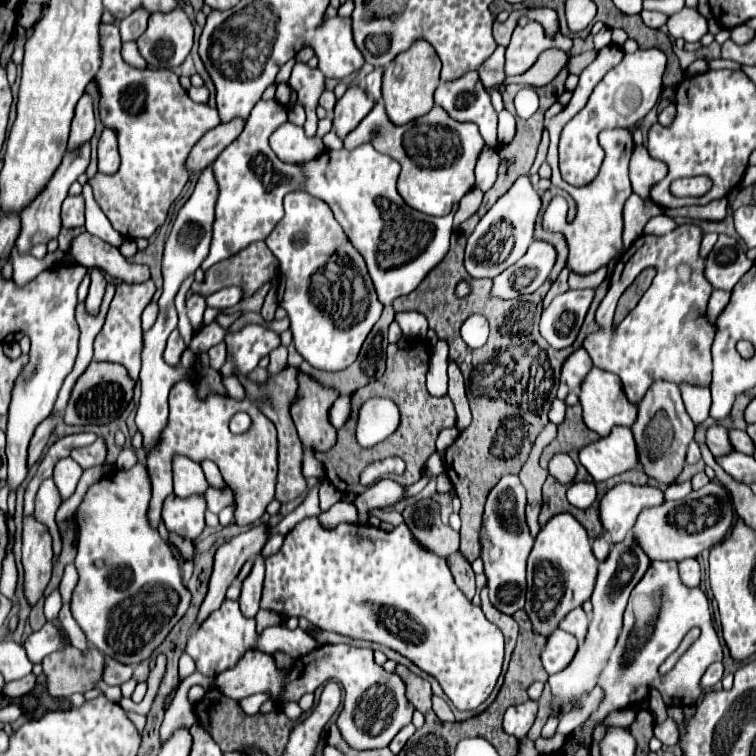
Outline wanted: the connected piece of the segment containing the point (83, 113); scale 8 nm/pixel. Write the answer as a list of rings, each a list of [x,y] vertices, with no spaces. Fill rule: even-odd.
[[[84,93],[76,105],[76,113],[72,119],[72,131],[70,131],[70,149],[78,149],[84,141],[88,141],[94,135],[96,119],[94,119],[94,103],[88,93]]]

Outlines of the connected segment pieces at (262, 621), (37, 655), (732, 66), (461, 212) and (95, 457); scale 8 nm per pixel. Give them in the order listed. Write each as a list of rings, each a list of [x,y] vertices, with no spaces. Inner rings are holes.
[[[260,609],[256,613],[256,631],[262,633],[266,627],[272,627],[272,625],[280,625],[280,615],[268,609]]]
[[[46,623],[40,631],[34,631],[26,639],[24,649],[26,649],[26,655],[32,663],[40,663],[46,655],[60,651],[64,647],[64,643],[66,643],[64,631],[52,623]]]
[[[713,59],[708,62],[709,70],[718,70],[718,69],[730,69],[730,70],[740,70],[741,65],[732,60],[726,59]]]
[[[472,189],[472,191],[460,201],[458,211],[454,213],[454,225],[460,225],[460,223],[466,221],[468,217],[472,217],[472,215],[478,211],[478,207],[480,207],[482,197],[484,197],[484,193],[482,193],[480,189]]]
[[[98,437],[92,445],[88,447],[78,447],[72,451],[72,459],[82,467],[82,469],[88,469],[88,467],[96,467],[96,465],[102,465],[106,461],[106,441],[102,437]]]

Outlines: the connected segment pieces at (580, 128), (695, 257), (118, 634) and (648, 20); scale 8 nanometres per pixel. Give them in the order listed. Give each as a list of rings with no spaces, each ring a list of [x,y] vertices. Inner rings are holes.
[[[640,49],[632,55],[624,55],[622,63],[610,69],[604,79],[596,85],[594,93],[588,99],[588,105],[564,127],[560,137],[560,173],[566,183],[574,187],[584,187],[594,181],[604,161],[604,151],[598,147],[598,133],[610,127],[628,127],[636,125],[658,101],[662,93],[662,75],[666,67],[666,55],[660,49]],[[628,85],[630,91],[640,95],[640,103],[628,115]]]
[[[678,225],[674,231],[666,235],[640,235],[618,259],[612,277],[610,277],[610,289],[606,297],[600,301],[596,309],[596,323],[602,327],[598,333],[592,333],[584,339],[582,347],[588,351],[592,363],[604,371],[610,371],[620,377],[624,385],[624,393],[630,403],[642,401],[644,393],[654,381],[674,381],[676,385],[680,383],[690,383],[690,385],[700,385],[708,387],[712,381],[712,355],[710,347],[714,341],[714,327],[706,317],[706,303],[712,293],[710,283],[702,277],[702,265],[704,259],[700,257],[700,241],[702,241],[702,231],[696,225]],[[654,267],[656,275],[648,291],[642,295],[640,303],[626,315],[626,319],[614,327],[614,311],[620,295],[632,285],[636,275],[640,275],[644,269]]]
[[[136,463],[128,471],[114,471],[94,483],[76,511],[80,539],[74,565],[80,577],[72,591],[70,611],[84,631],[86,639],[100,653],[126,665],[138,665],[142,659],[148,659],[152,651],[166,639],[170,629],[182,619],[190,605],[190,593],[182,585],[178,561],[174,559],[170,547],[162,541],[158,531],[150,529],[148,525],[146,511],[150,493],[152,483],[148,469]]]
[[[642,11],[640,17],[642,17],[642,21],[644,21],[648,27],[654,27],[654,29],[662,27],[662,25],[668,21],[666,15],[662,15],[662,13],[654,13],[654,11]]]

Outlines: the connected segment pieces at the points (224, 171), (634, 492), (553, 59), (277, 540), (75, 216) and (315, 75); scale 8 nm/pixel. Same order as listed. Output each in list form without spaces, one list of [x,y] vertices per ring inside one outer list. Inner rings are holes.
[[[275,99],[258,101],[244,131],[212,163],[218,183],[218,199],[210,253],[201,269],[205,272],[214,263],[236,255],[246,245],[266,239],[284,217],[284,195],[302,189],[330,205],[350,243],[364,257],[382,305],[390,305],[396,297],[410,293],[448,253],[452,215],[432,217],[408,207],[396,191],[396,179],[400,173],[398,161],[378,153],[372,145],[360,145],[352,151],[326,151],[326,155],[318,155],[304,163],[282,163],[270,149],[268,135],[287,120],[286,106]]]
[[[618,483],[612,487],[598,503],[600,523],[610,545],[616,545],[626,537],[644,507],[654,507],[658,503],[664,503],[658,487],[638,487],[632,483]]]
[[[548,49],[546,53],[542,53],[542,57],[534,63],[532,69],[526,71],[526,75],[522,77],[508,77],[506,83],[522,83],[522,85],[534,85],[534,87],[542,87],[546,83],[550,83],[558,73],[560,69],[566,65],[568,61],[568,55],[564,55],[560,49]]]
[[[274,533],[274,535],[266,541],[266,545],[262,547],[262,557],[270,557],[270,555],[274,555],[274,553],[282,547],[282,541],[284,541],[284,535]]]
[[[66,197],[62,203],[62,227],[82,227],[84,225],[84,197]]]
[[[296,62],[294,65],[288,84],[295,90],[298,100],[303,104],[306,112],[306,123],[304,131],[314,137],[316,133],[316,105],[325,90],[325,77],[318,68],[311,68],[306,63]]]

